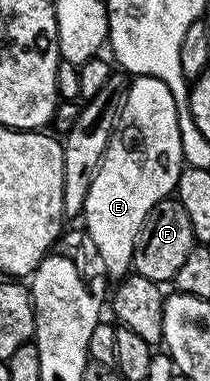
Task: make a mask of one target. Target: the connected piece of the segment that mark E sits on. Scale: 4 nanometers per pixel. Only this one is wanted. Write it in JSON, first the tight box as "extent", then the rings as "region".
{"extent":[83,75,185,281],"region":[[[146,75],[136,76],[125,88],[125,98],[122,102],[120,112],[117,116],[117,126],[113,128],[113,135],[109,138],[107,149],[101,158],[99,169],[95,173],[95,181],[91,181],[91,190],[87,193],[87,201],[85,202],[85,210],[83,212],[83,220],[85,219],[85,231],[89,234],[89,239],[93,242],[93,247],[97,250],[97,255],[101,258],[101,263],[105,266],[107,274],[113,278],[113,281],[120,281],[130,274],[133,265],[133,250],[137,244],[139,233],[143,229],[143,221],[147,221],[147,213],[151,213],[151,209],[160,199],[170,198],[177,190],[177,182],[181,176],[181,168],[185,155],[185,147],[181,144],[181,119],[183,123],[183,115],[179,112],[179,105],[175,101],[175,97],[171,97],[171,89],[167,89],[167,85],[163,85],[163,81],[159,81],[159,77],[147,77]]]}

